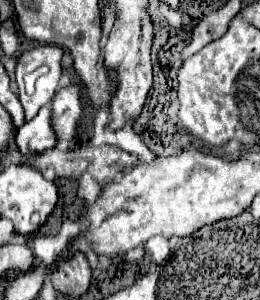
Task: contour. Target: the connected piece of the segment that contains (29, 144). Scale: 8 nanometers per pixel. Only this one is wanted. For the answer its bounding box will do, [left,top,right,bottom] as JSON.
[16,106,58,154]

